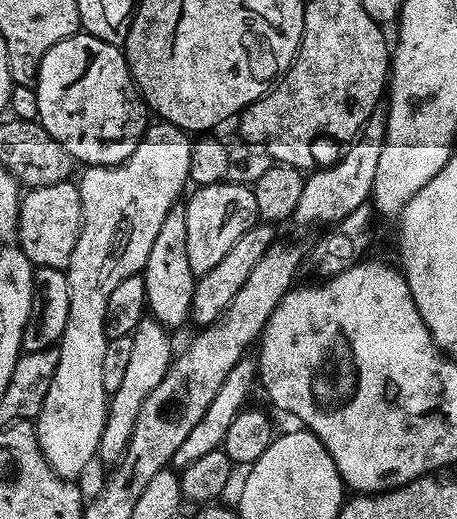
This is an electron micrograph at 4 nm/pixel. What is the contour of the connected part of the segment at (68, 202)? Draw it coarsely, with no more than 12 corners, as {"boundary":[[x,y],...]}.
{"boundary":[[77,183],[29,189],[18,245],[38,268],[70,264],[82,229]]}

